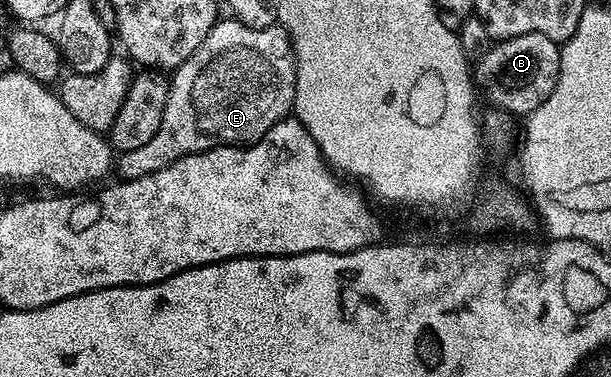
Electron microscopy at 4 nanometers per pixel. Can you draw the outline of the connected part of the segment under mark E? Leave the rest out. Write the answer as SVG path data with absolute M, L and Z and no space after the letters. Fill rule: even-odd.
M235 18L227 19L219 19L200 50L196 50L188 62L173 69L169 77L170 93L164 106L164 118L160 118L160 130L156 130L152 142L140 146L140 150L123 152L117 157L116 172L122 180L144 178L156 170L164 170L181 156L213 148L252 145L262 140L276 122L291 115L296 94L296 66L289 36L278 26L252 29Z

